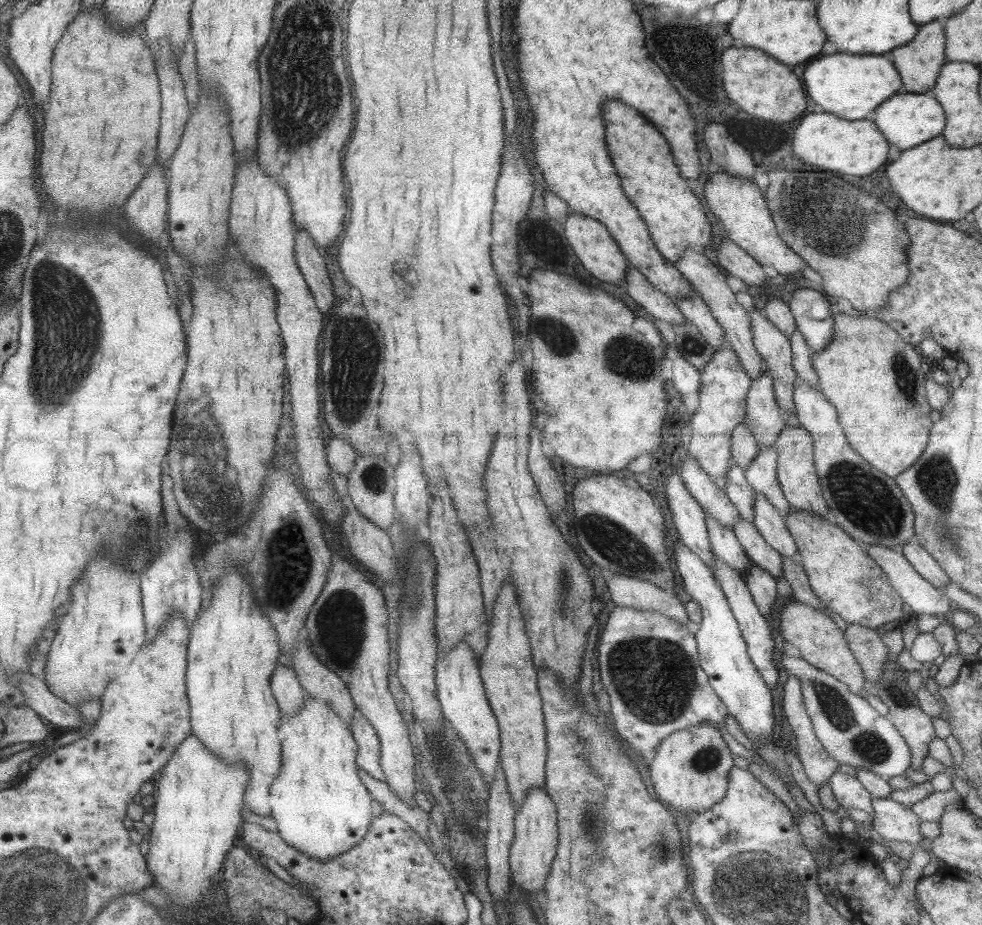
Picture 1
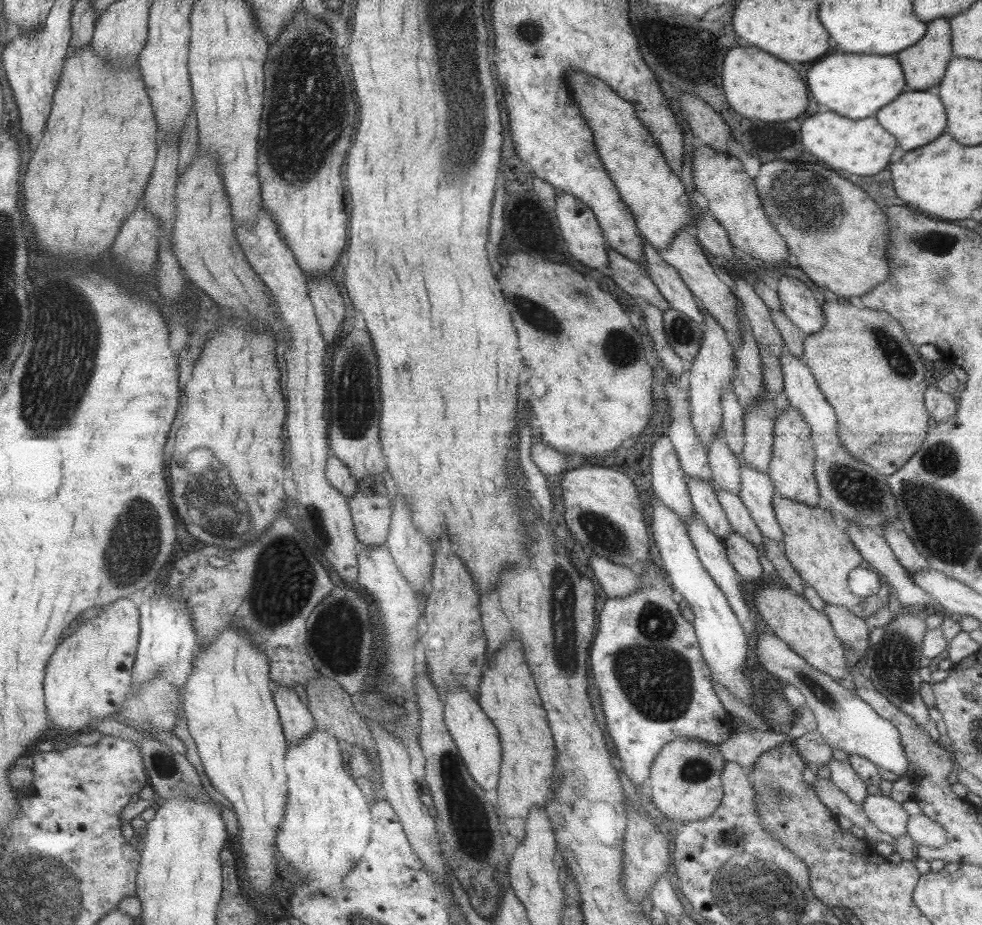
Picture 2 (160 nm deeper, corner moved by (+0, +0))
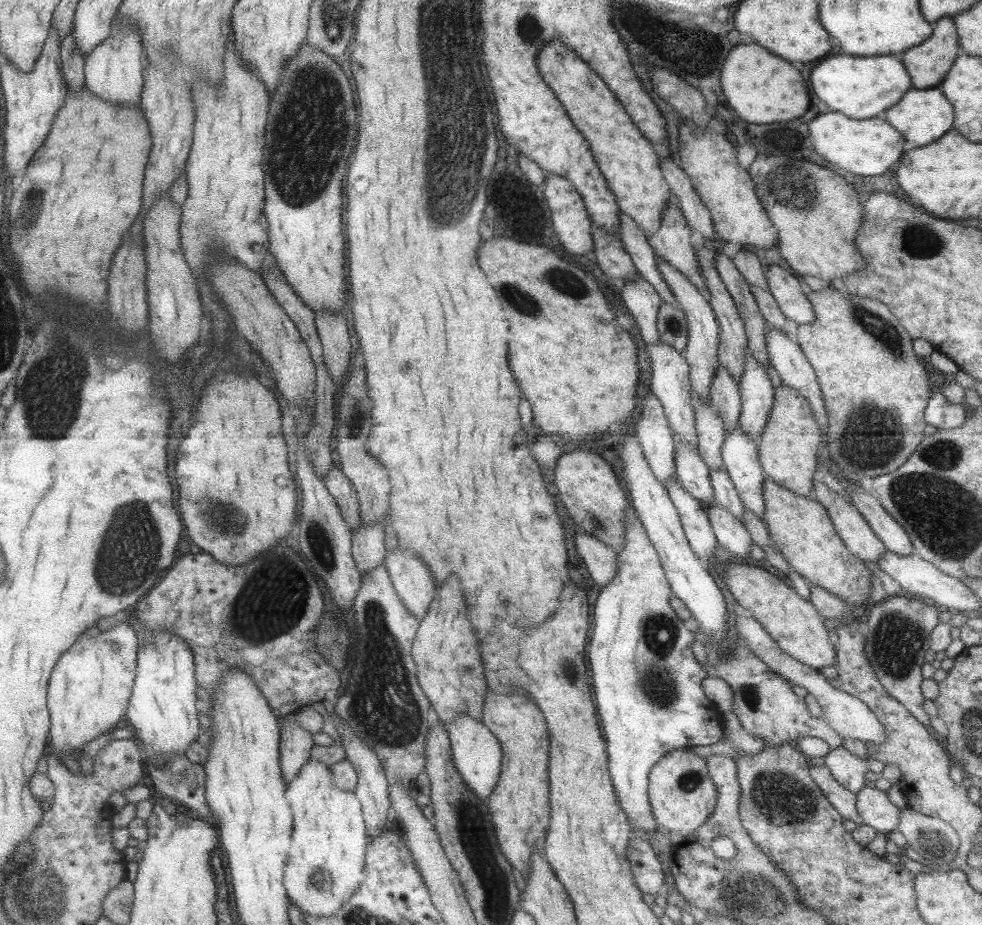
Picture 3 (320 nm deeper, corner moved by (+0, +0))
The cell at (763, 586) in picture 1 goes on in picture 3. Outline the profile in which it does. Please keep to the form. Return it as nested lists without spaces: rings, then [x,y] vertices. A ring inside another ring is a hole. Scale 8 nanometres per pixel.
[[[714,500],[705,511],[716,542],[731,554],[739,556],[739,560],[745,560],[753,544],[747,528]]]

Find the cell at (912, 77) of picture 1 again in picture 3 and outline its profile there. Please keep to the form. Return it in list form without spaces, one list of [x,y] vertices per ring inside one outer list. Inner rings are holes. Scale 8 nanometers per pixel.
[[[943,17],[941,20],[937,20],[932,28],[933,34],[925,42],[921,42],[921,46],[913,46],[913,48],[905,50],[903,58],[901,58],[901,62],[903,62],[903,66],[909,74],[910,83],[915,88],[929,88],[929,86],[938,85],[948,74],[949,66],[953,64],[955,58],[959,55],[960,47],[957,42],[954,20]]]

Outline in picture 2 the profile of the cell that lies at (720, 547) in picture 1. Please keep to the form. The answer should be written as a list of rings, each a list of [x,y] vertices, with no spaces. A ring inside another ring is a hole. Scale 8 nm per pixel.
[[[686,476],[685,479],[693,511],[698,514],[700,521],[709,527],[709,532],[723,542],[732,529],[724,510],[717,502],[714,488],[707,481],[697,477]]]

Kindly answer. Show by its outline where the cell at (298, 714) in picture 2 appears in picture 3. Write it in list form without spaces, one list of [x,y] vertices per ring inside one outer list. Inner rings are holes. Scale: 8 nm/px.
[[[284,716],[283,720],[284,723],[280,727],[278,761],[283,780],[287,785],[308,761],[309,750],[314,744],[311,740],[313,733],[293,724],[289,716]]]

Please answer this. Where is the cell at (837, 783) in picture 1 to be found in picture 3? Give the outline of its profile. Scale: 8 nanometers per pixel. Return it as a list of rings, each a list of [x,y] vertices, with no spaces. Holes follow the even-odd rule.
[[[842,744],[829,750],[824,756],[824,765],[830,770],[831,776],[854,795],[864,786],[863,780],[867,771],[880,773],[884,766],[876,759],[861,759],[853,756]]]

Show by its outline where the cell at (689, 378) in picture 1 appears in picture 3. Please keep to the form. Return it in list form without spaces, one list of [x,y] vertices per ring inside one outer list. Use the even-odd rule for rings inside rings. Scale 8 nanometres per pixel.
[[[641,276],[624,280],[620,297],[629,314],[633,316],[640,338],[645,343],[658,341],[656,316],[663,302],[658,292]]]

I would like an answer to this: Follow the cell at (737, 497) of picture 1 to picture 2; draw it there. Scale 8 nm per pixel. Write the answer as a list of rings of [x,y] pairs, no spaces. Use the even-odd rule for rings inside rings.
[[[713,437],[706,446],[706,459],[715,486],[738,496],[738,457],[730,451],[724,441]]]

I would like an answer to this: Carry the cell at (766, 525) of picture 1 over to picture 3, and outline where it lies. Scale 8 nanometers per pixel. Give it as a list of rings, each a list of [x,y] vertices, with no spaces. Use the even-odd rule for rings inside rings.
[[[735,425],[731,430],[726,430],[720,455],[722,466],[728,472],[742,505],[762,520],[762,480],[765,474],[758,461],[756,443],[741,425]]]

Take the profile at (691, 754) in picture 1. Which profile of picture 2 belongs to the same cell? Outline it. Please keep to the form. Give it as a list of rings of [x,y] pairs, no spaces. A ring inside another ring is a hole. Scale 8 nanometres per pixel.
[[[677,738],[671,740],[655,755],[647,778],[651,788],[651,802],[666,819],[674,821],[679,826],[686,822],[693,822],[708,818],[717,808],[722,797],[721,769],[726,760],[718,751],[717,744],[703,742],[697,738]]]

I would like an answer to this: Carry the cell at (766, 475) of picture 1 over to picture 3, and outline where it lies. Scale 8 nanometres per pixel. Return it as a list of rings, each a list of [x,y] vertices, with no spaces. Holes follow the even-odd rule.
[[[748,347],[744,348],[743,372],[738,378],[740,415],[738,424],[754,440],[759,441],[773,404],[774,387],[765,368],[759,366]]]

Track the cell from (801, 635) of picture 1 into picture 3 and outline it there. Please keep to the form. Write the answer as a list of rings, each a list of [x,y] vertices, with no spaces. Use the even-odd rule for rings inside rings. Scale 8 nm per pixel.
[[[729,562],[723,566],[721,574],[716,576],[718,581],[723,581],[727,590],[733,595],[735,601],[745,610],[749,610],[752,617],[763,627],[763,630],[778,644],[778,647],[791,658],[796,658],[801,664],[817,669],[822,667],[835,667],[835,649],[829,624],[807,601],[801,599],[796,592],[785,585],[779,577],[767,571],[753,567],[743,562]]]

